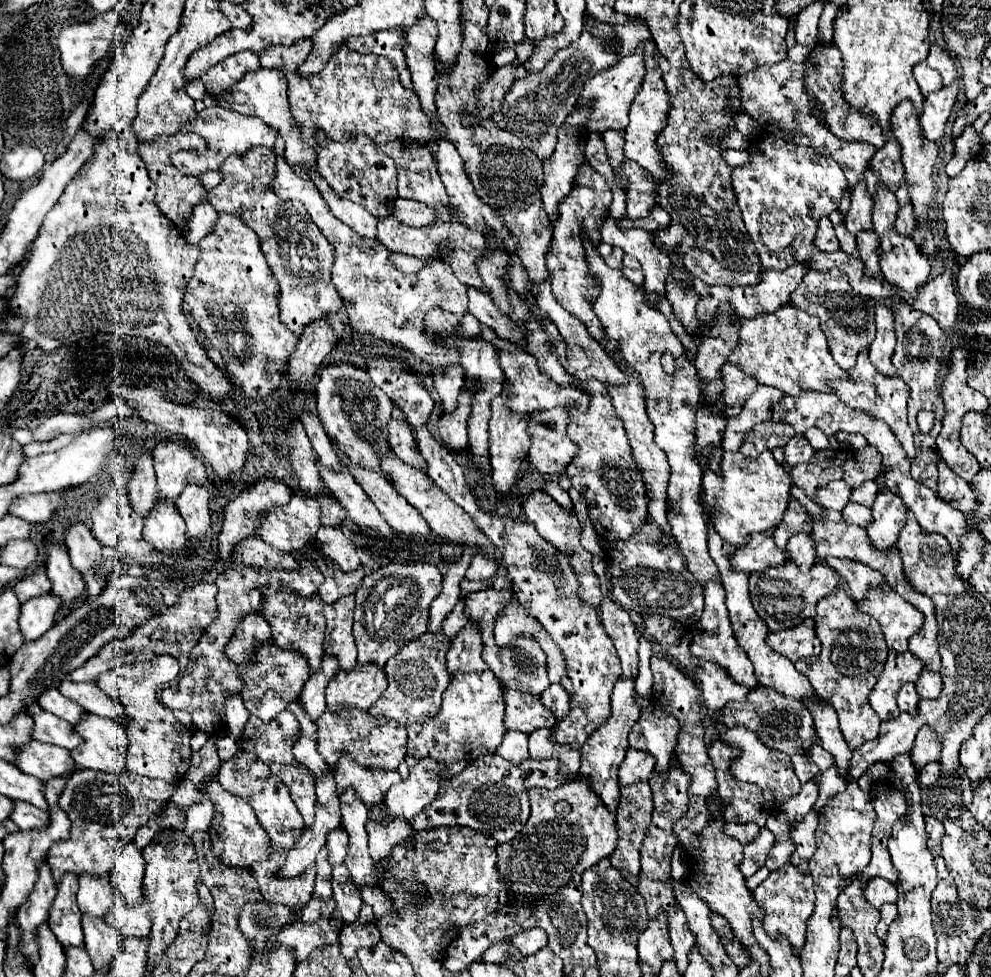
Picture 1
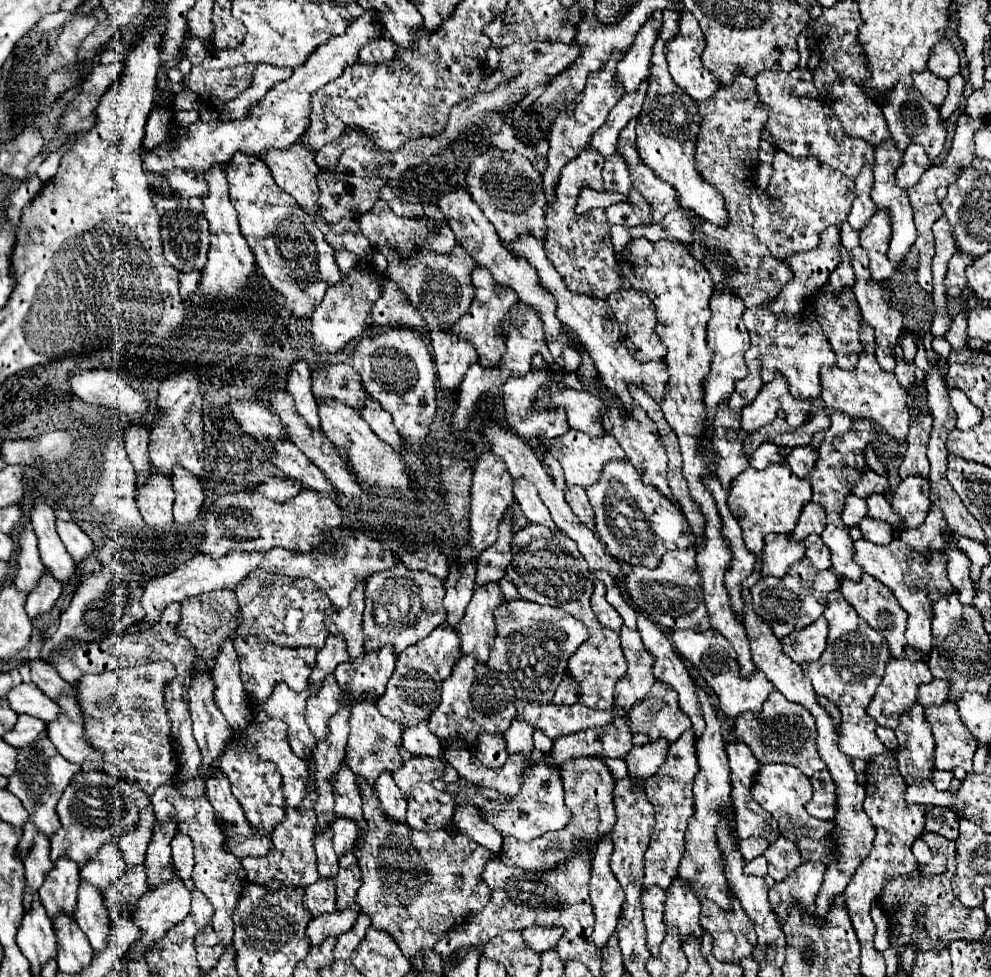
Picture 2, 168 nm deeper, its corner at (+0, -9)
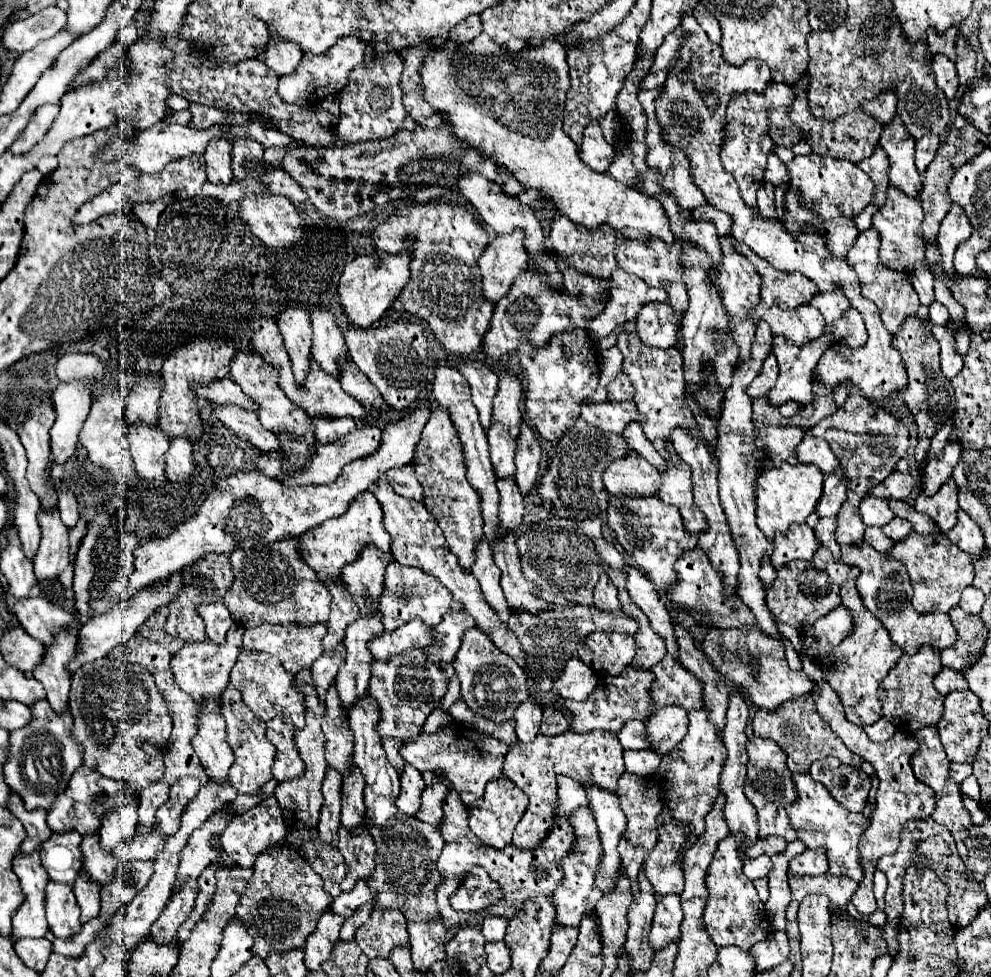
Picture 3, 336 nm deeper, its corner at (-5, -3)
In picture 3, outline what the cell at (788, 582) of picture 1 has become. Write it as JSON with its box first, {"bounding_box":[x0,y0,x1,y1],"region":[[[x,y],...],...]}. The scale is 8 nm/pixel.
{"bounding_box":[767,546,859,632],"region":[[[821,546],[811,560],[787,562],[787,566],[777,570],[775,582],[767,588],[767,608],[779,622],[793,626],[795,630],[801,632],[807,626],[811,626],[817,618],[829,614],[833,608],[841,604],[839,598],[841,584],[849,578],[857,578],[857,574],[859,574],[857,568],[851,568],[841,560],[833,560],[831,552]]]}

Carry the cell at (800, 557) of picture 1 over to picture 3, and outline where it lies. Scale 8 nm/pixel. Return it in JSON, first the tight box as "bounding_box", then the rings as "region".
{"bounding_box":[815,518,841,558],"region":[[[821,518],[821,520],[817,522],[817,526],[815,526],[815,536],[817,536],[817,540],[819,540],[821,546],[829,548],[831,554],[833,554],[835,558],[839,558],[841,552],[839,552],[839,544],[837,544],[837,540],[835,540],[835,526],[837,526],[835,518]]]}

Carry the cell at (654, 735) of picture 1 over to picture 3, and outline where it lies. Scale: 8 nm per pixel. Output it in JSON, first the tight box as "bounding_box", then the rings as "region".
{"bounding_box":[651,656,703,712],"region":[[[665,656],[651,670],[655,674],[655,680],[651,686],[653,712],[665,706],[679,706],[687,712],[699,710],[703,706],[701,684],[699,680],[695,680],[691,672],[683,668],[683,664],[679,664],[677,660],[671,660],[671,656]]]}

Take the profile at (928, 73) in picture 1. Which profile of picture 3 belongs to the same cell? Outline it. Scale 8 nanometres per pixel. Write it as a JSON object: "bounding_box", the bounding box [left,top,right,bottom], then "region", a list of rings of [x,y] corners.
{"bounding_box":[931,54,959,98],"region":[[[935,54],[933,60],[931,60],[931,68],[933,68],[933,74],[935,74],[937,88],[939,88],[947,98],[953,98],[953,96],[957,94],[957,88],[959,88],[955,64],[953,64],[945,54]]]}

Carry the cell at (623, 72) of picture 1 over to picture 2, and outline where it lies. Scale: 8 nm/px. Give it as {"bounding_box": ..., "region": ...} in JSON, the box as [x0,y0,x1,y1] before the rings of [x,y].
{"bounding_box":[616,10,662,92],"region":[[[656,10],[650,20],[638,30],[634,46],[624,54],[624,58],[618,62],[618,72],[616,72],[616,82],[620,82],[626,92],[638,90],[640,82],[650,76],[650,56],[652,56],[652,46],[660,34],[662,28],[662,10]]]}

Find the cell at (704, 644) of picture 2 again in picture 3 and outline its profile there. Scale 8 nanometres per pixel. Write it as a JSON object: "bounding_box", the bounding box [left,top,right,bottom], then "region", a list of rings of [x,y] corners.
{"bounding_box":[701,626,813,710],"region":[[[743,626],[731,630],[711,628],[703,634],[701,650],[709,658],[709,662],[743,694],[747,694],[749,700],[759,708],[775,710],[779,704],[807,694],[813,688],[813,682],[807,678],[805,672],[791,672],[787,668],[783,644],[775,638],[763,636],[757,626]]]}

